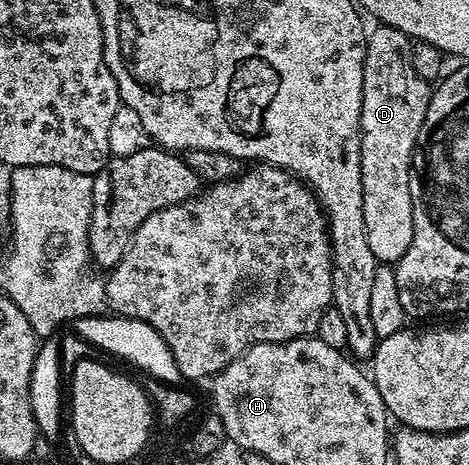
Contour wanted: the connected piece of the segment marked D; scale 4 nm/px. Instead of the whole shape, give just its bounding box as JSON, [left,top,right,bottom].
[361,25,432,264]

